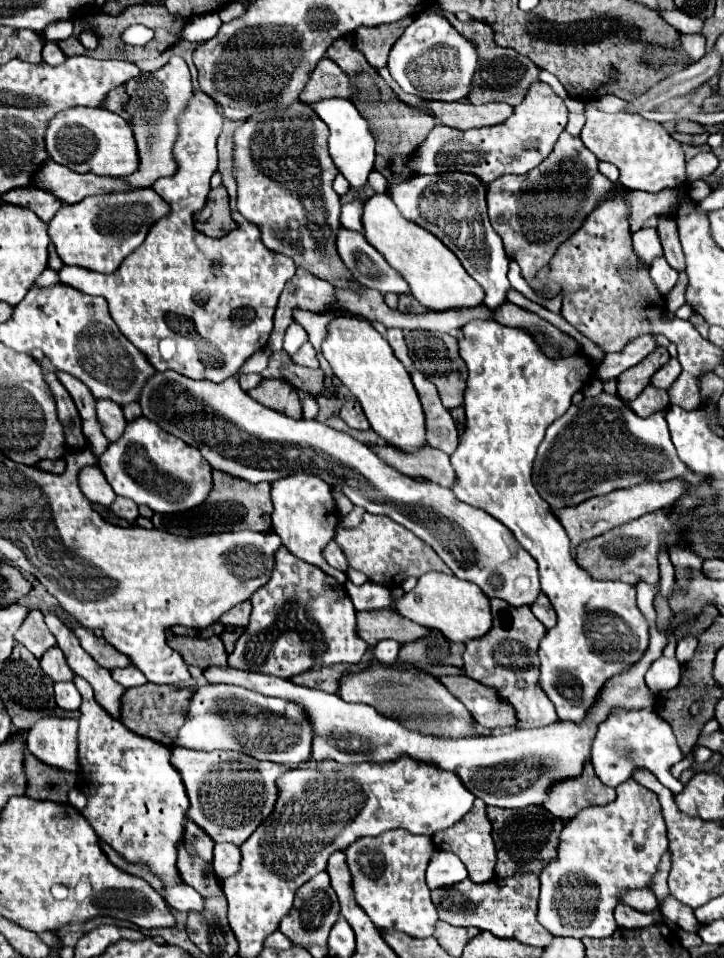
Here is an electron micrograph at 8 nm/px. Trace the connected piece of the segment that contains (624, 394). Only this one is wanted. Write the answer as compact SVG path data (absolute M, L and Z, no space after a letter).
M657 348L641 364L625 370L617 378L617 396L621 396L623 402L631 402L633 398L637 398L637 394L641 394L641 390L651 386L651 376L667 362L669 362L669 352L665 348Z

